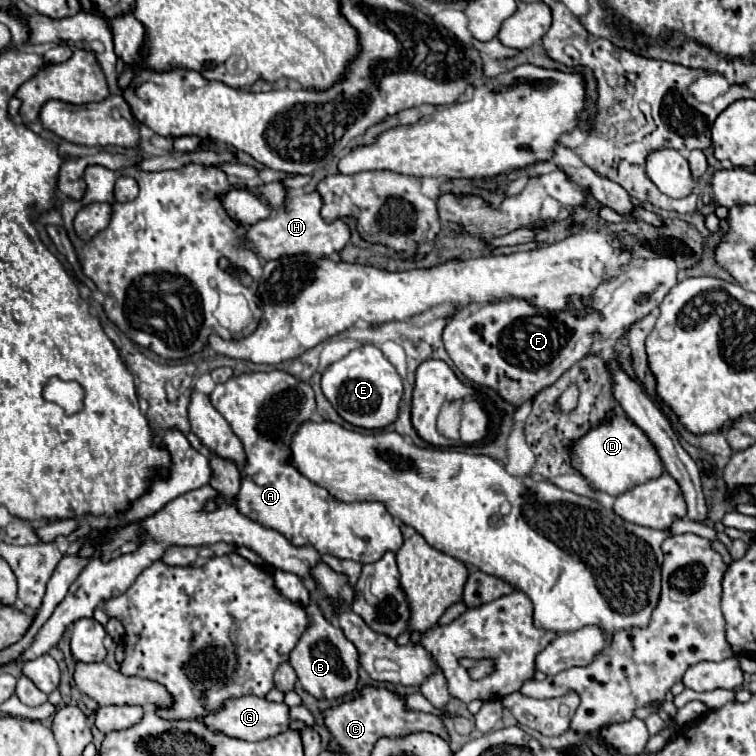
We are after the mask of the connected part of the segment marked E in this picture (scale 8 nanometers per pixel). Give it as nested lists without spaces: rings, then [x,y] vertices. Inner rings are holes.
[[[363,345],[347,357],[331,363],[321,377],[321,389],[333,409],[351,425],[361,429],[383,429],[397,419],[403,397],[403,379],[393,363],[375,345]]]

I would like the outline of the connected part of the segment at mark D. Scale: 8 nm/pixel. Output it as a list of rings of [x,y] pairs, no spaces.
[[[613,415],[605,425],[591,429],[573,447],[573,465],[583,473],[591,487],[605,491],[609,495],[621,495],[623,491],[655,479],[663,473],[661,459],[647,439],[647,435],[633,425],[625,415]]]

